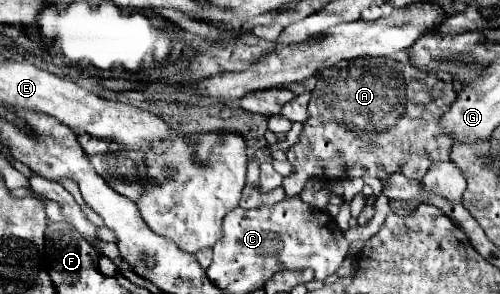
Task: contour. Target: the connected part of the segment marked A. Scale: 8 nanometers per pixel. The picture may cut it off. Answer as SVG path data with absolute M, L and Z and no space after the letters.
M359 57L341 61L319 73L319 81L311 93L309 119L299 135L299 141L287 151L287 159L293 165L293 175L283 179L287 195L299 195L309 177L321 179L353 179L353 177L377 177L385 179L391 173L403 173L409 179L423 179L433 161L450 160L453 137L441 127L441 117L451 109L457 97L451 81L423 81L415 77L403 77L381 71L381 59Z

